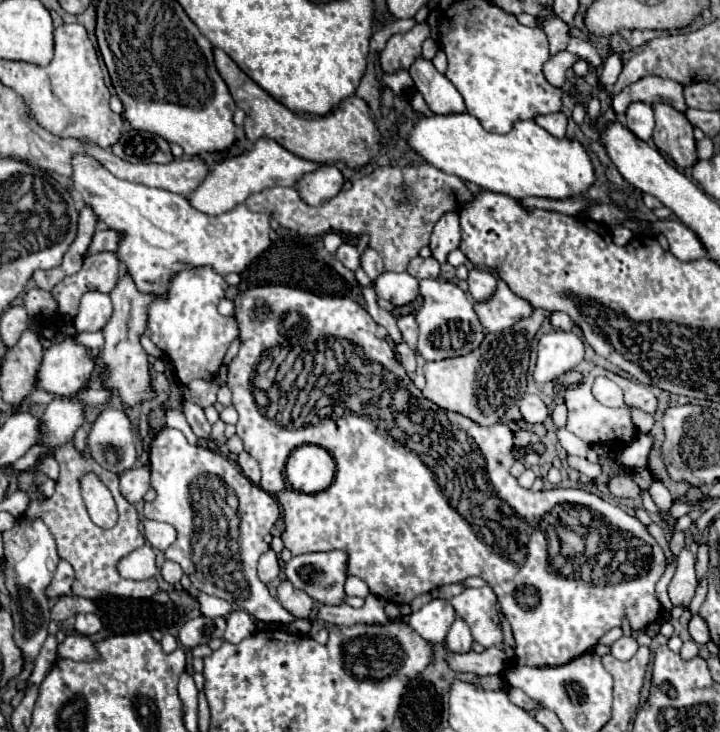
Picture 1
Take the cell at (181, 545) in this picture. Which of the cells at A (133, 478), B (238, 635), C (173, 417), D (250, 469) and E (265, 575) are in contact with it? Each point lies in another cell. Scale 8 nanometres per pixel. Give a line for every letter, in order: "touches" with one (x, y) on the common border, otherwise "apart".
A: touches (150, 476)
B: touches (250, 614)
C: touches (183, 435)
D: touches (245, 475)
E: touches (256, 567)

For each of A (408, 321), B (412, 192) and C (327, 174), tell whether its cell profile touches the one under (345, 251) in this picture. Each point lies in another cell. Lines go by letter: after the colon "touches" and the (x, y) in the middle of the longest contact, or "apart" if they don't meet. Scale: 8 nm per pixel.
A: apart
B: touches (364, 234)
C: apart

